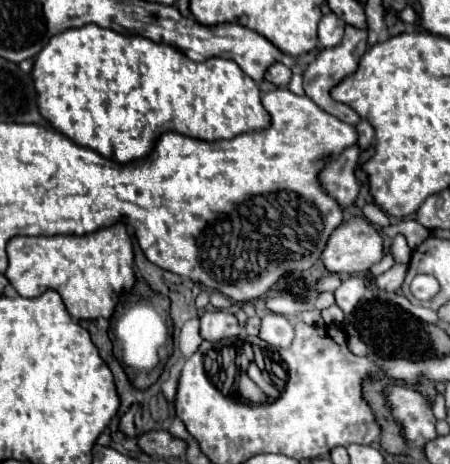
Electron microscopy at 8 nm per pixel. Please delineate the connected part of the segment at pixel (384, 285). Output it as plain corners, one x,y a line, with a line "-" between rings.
394,265
392,269
388,269
386,273
376,277
376,287
380,291
396,291
396,289
400,289
406,271
408,271
408,265

